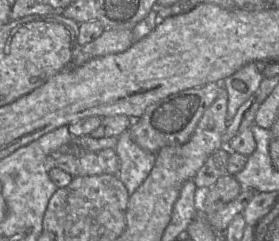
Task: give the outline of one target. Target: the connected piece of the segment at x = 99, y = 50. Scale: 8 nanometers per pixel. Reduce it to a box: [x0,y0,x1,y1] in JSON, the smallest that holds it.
[71,29,132,66]

